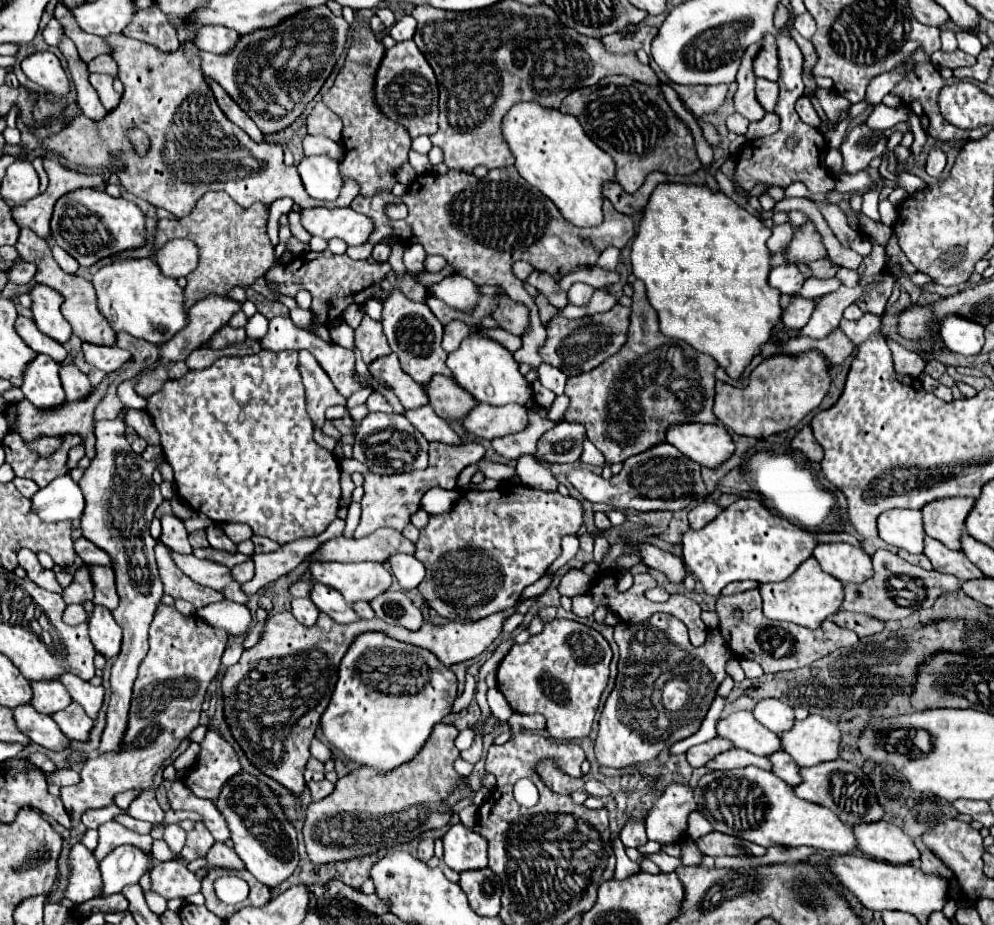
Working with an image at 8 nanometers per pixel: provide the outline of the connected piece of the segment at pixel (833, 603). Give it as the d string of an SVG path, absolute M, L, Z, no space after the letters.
M810 556L806 562L798 566L798 570L784 582L776 584L762 584L760 594L764 600L764 614L770 620L786 620L794 622L798 626L806 626L816 630L822 626L822 622L830 616L834 616L842 608L844 600L844 586L834 576L826 574L814 556Z

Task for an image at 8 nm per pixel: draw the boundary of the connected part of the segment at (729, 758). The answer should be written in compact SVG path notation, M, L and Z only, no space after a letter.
M728 750L724 754L718 754L706 768L708 770L734 770L734 768L746 768L746 766L758 766L762 770L772 770L772 764L768 758L756 756L748 750Z

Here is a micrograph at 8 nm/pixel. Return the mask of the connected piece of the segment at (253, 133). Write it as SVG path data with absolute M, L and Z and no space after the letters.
M206 78L206 82L210 82L210 88L212 88L214 96L216 96L216 102L222 108L222 112L226 114L226 118L230 118L236 126L240 126L246 134L250 134L250 138L262 142L264 134L258 130L258 126L254 126L254 122L248 118L248 114L238 104L234 104L234 100L216 82L212 82L210 78Z

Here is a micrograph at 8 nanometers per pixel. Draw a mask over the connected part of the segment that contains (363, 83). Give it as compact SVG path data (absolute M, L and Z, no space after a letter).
M368 20L356 22L352 44L346 52L346 62L340 74L336 76L334 86L322 98L326 106L336 116L340 116L344 124L342 144L346 150L346 158L340 166L340 174L358 180L362 194L376 194L382 188L390 190L396 184L394 170L398 170L398 166L408 162L408 152L410 152L410 136L406 134L406 128L386 118L380 112L374 98L374 76L384 58L384 52L386 48L370 30Z

